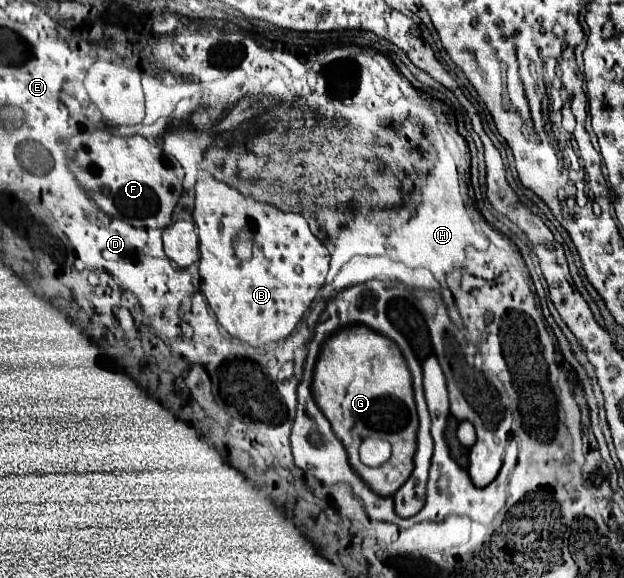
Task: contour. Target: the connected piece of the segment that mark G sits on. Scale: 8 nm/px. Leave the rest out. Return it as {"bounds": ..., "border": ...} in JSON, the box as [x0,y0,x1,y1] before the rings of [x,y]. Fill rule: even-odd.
{"bounds":[312,327,418,495],"border":[[[368,327],[340,329],[336,337],[324,343],[320,361],[316,361],[312,391],[336,437],[346,447],[354,471],[378,495],[394,495],[394,491],[398,491],[412,473],[418,431],[412,377],[400,349],[388,337],[380,337],[380,333],[372,333]],[[364,437],[386,439],[392,445],[390,461],[380,467],[364,465],[358,457],[360,439]]]}

